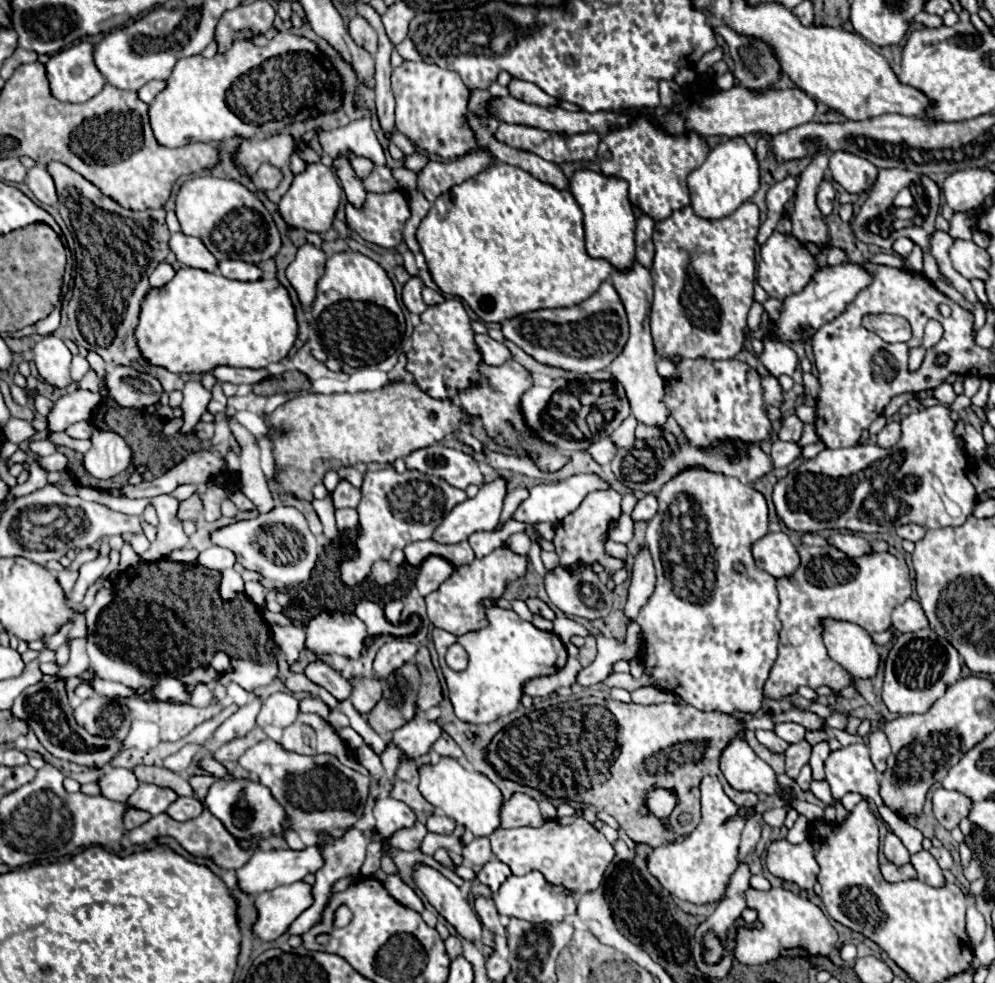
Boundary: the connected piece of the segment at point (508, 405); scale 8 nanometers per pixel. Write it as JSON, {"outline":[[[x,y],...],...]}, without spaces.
{"outline":[[[507,360],[501,366],[489,366],[485,362],[479,362],[477,366],[479,370],[479,380],[471,382],[467,388],[459,390],[459,404],[465,412],[469,414],[477,414],[485,426],[493,432],[493,440],[505,448],[513,448],[513,452],[533,452],[537,456],[537,464],[541,464],[541,468],[549,468],[549,470],[557,470],[565,464],[567,454],[563,454],[561,450],[557,450],[551,444],[541,444],[541,440],[537,440],[537,444],[533,444],[533,440],[529,440],[529,436],[525,436],[525,424],[521,424],[521,412],[517,412],[517,400],[521,398],[521,392],[525,392],[533,380],[531,374],[517,364],[515,360]]]}

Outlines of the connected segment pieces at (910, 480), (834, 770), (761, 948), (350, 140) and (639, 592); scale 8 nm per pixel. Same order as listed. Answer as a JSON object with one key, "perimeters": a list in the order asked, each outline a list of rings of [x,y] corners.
{"perimeters":[[[[931,406],[911,412],[901,420],[901,440],[893,448],[861,444],[855,448],[825,448],[815,458],[799,464],[773,488],[777,516],[787,528],[797,532],[853,530],[853,532],[891,532],[895,526],[919,524],[923,528],[961,526],[977,504],[977,492],[967,476],[967,450],[961,436],[955,434],[949,406]]],[[[851,744],[843,750],[831,752],[825,762],[825,776],[835,800],[847,792],[857,792],[878,806],[884,805],[879,794],[879,776],[865,744]]],[[[747,888],[745,890],[747,908],[753,908],[759,914],[762,928],[748,926],[737,928],[734,956],[745,965],[759,965],[775,960],[779,956],[829,956],[837,944],[837,932],[831,926],[829,918],[819,906],[807,898],[795,896],[785,888],[771,888],[767,892]]],[[[359,118],[355,122],[351,122],[349,126],[337,128],[337,130],[329,130],[329,132],[319,132],[317,140],[323,148],[323,152],[331,158],[339,156],[339,154],[347,154],[353,152],[357,156],[369,158],[373,164],[385,164],[385,154],[383,148],[375,136],[375,132],[371,130],[371,118]]],[[[641,548],[635,556],[633,570],[631,570],[631,586],[629,586],[629,600],[625,604],[625,618],[627,622],[637,620],[639,608],[645,604],[645,600],[653,594],[655,588],[655,568],[653,560],[649,556],[647,548]]]]}

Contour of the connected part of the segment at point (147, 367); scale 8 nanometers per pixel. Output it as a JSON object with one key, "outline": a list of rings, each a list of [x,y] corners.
{"outline":[[[141,358],[139,368],[141,368],[141,372],[147,372],[147,374],[155,376],[155,378],[163,384],[163,390],[165,390],[165,392],[171,392],[171,390],[181,390],[181,388],[183,388],[183,380],[181,380],[177,374],[169,372],[167,368],[153,366],[153,364],[149,364],[145,358]]]}

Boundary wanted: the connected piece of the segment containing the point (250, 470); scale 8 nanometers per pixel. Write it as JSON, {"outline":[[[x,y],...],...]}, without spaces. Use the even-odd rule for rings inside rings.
{"outline":[[[229,420],[229,428],[235,434],[239,446],[241,446],[241,492],[259,508],[259,512],[269,512],[269,508],[275,508],[273,496],[269,492],[267,478],[263,470],[259,468],[259,444],[257,438],[243,428],[237,420]]]}

